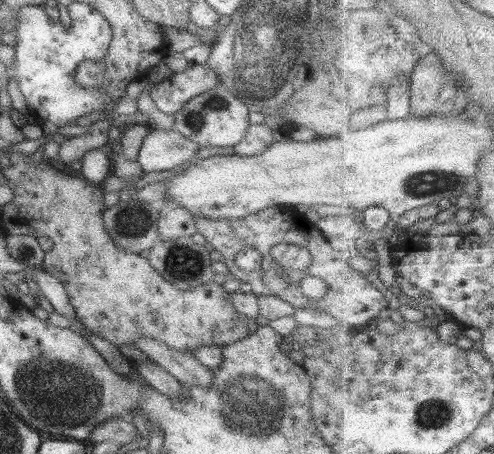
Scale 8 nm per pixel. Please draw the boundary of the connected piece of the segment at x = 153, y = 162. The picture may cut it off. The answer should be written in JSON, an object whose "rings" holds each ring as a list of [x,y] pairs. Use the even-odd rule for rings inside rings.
{"rings":[[[151,125],[148,135],[144,137],[136,160],[144,172],[175,170],[183,163],[194,161],[199,149],[200,145],[196,141],[184,137],[178,131],[174,131],[173,128],[164,130]]]}

